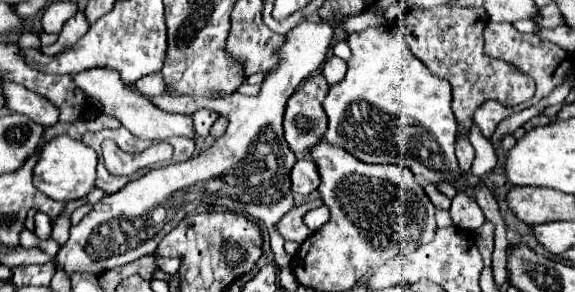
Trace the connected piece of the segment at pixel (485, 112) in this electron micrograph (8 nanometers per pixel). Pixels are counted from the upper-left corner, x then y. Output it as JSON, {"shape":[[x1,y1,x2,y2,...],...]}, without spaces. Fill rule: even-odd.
{"shape":[[489,101,489,103,483,103,481,109,475,111,475,123,483,123,483,133,491,135,497,127,499,121,503,121,507,115,513,115,517,113,521,107,505,107,497,101]]}

